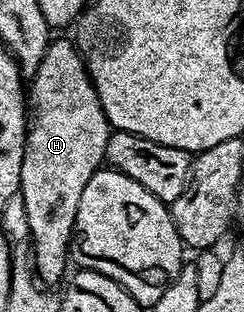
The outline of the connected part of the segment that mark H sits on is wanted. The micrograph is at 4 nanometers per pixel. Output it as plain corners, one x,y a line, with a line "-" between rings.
51,39
40,66
28,80
26,145
20,166
20,193
28,218
32,268
43,285
53,286
67,275
70,236
74,233
80,194
84,194
88,178
103,167
111,131
77,43
73,39

